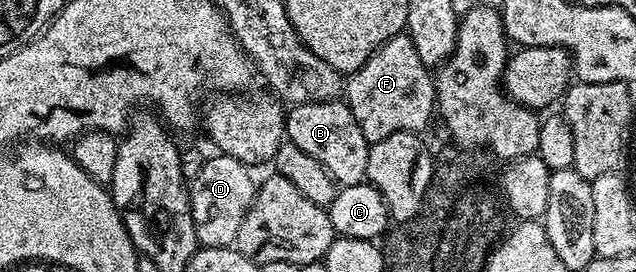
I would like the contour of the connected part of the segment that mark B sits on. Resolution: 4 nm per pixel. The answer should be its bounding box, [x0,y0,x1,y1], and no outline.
[285,101,369,187]

